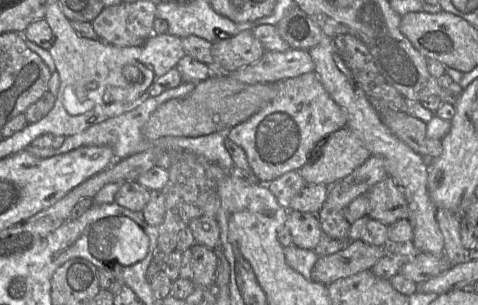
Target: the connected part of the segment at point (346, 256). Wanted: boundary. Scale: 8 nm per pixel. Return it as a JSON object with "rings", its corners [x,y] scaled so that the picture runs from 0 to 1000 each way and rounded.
{"rings":[[[755,787],[728,790],[711,823],[669,839],[651,889],[651,918],[682,938],[718,911],[774,885],[812,826],[805,807],[785,807]]]}

